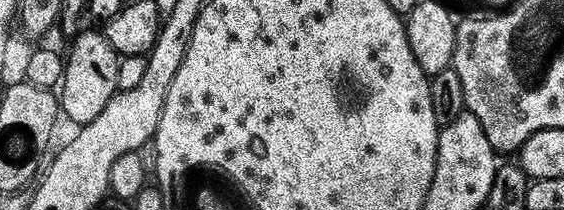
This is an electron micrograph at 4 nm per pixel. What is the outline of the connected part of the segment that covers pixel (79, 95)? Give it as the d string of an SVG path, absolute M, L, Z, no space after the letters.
M102 32L74 34L71 50L66 50L63 79L61 82L61 113L64 118L75 121L76 126L89 123L101 115L101 107L117 91L117 67L121 60Z

